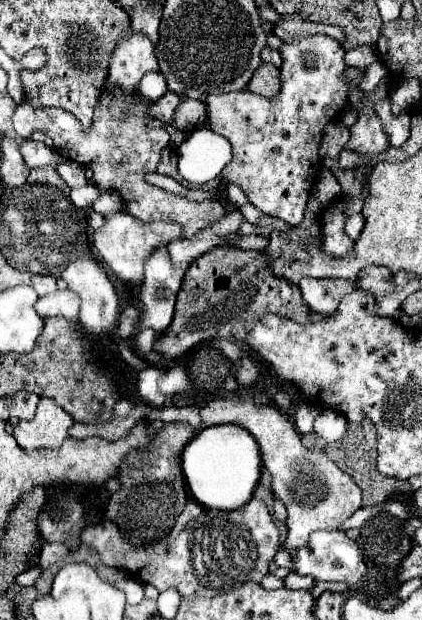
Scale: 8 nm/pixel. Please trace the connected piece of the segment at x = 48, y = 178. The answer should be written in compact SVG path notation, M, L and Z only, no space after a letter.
M51 166L39 168L39 170L31 170L29 184L47 184L47 186L55 186L59 190L65 190L67 188L67 184L61 180L61 176L57 174L57 170L51 168Z

